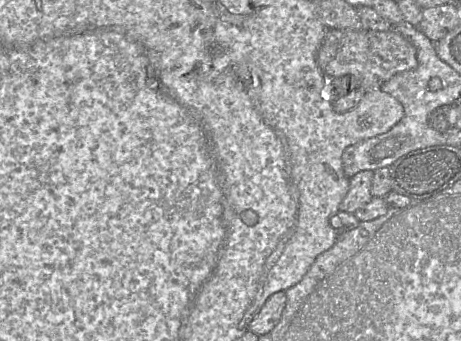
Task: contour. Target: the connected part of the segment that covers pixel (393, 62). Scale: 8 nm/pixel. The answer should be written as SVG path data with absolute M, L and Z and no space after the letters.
M327 29L318 49L316 62L324 75L339 77L352 75L363 91L381 90L383 83L394 75L416 69L417 51L414 45L395 30L359 31Z

